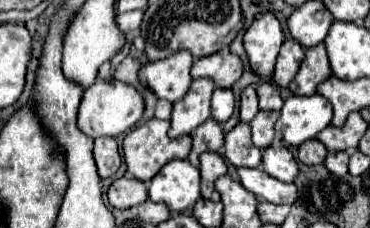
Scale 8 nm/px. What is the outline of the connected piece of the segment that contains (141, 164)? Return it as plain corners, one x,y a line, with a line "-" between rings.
148,119
144,121
142,125
138,125
136,129
132,129
126,137
124,137
124,143
122,143
122,149
124,149
124,161
128,165
128,173
134,175
136,179
148,183
160,169
166,161
178,157
178,159
186,159
190,149
192,149
192,137
190,135
182,135
178,139
170,139
166,135
166,131
170,129
170,121
162,121
162,119

